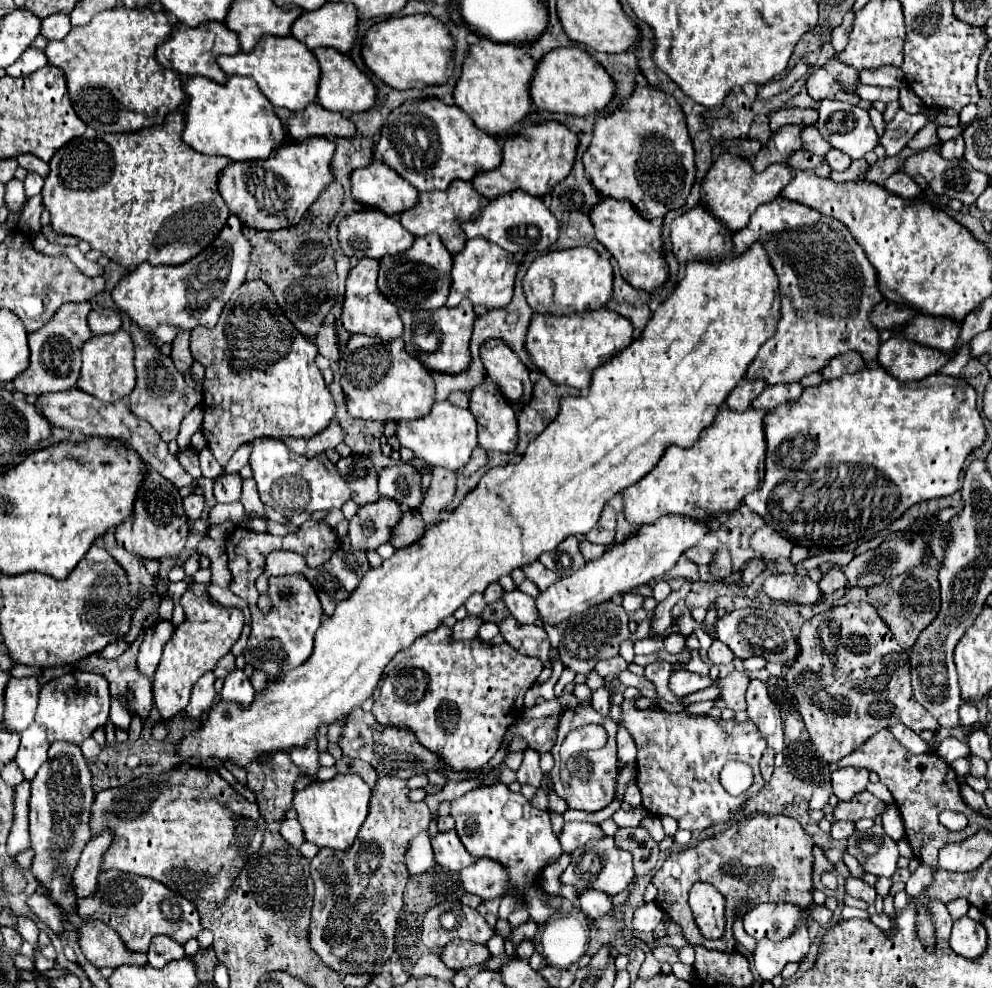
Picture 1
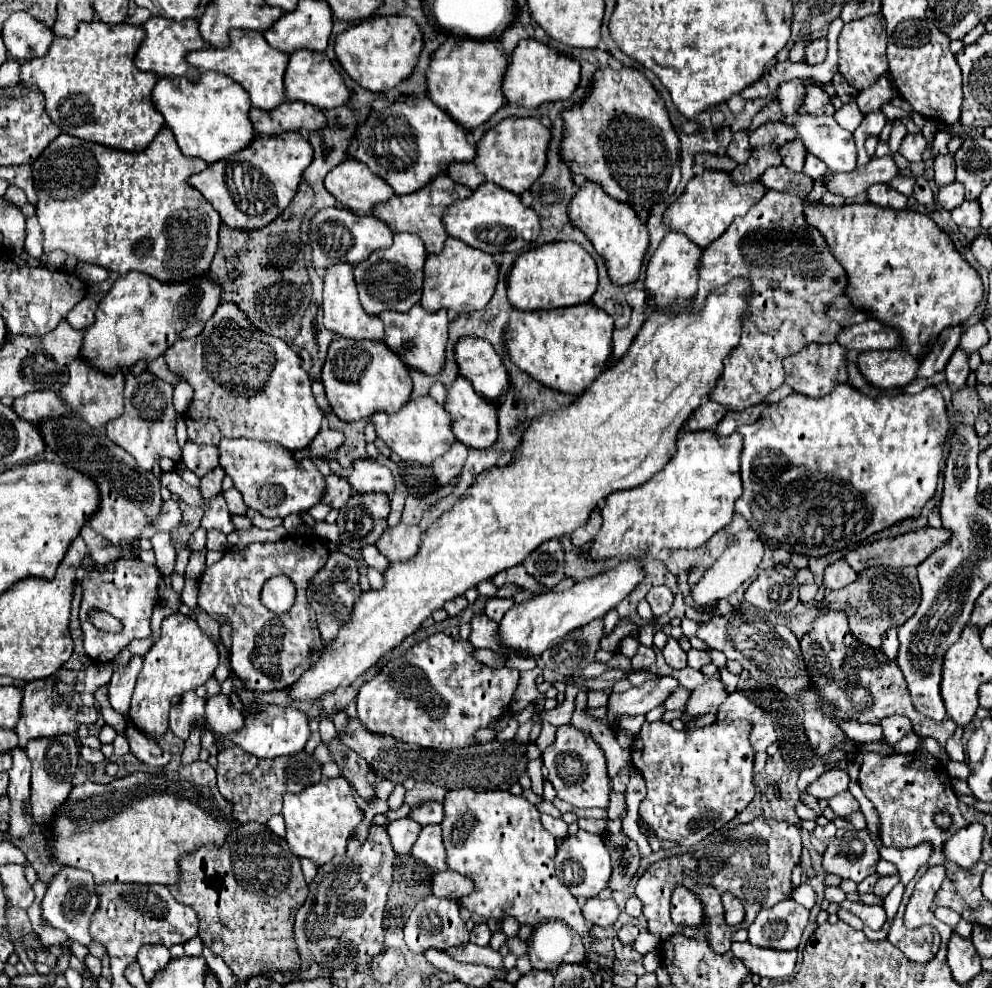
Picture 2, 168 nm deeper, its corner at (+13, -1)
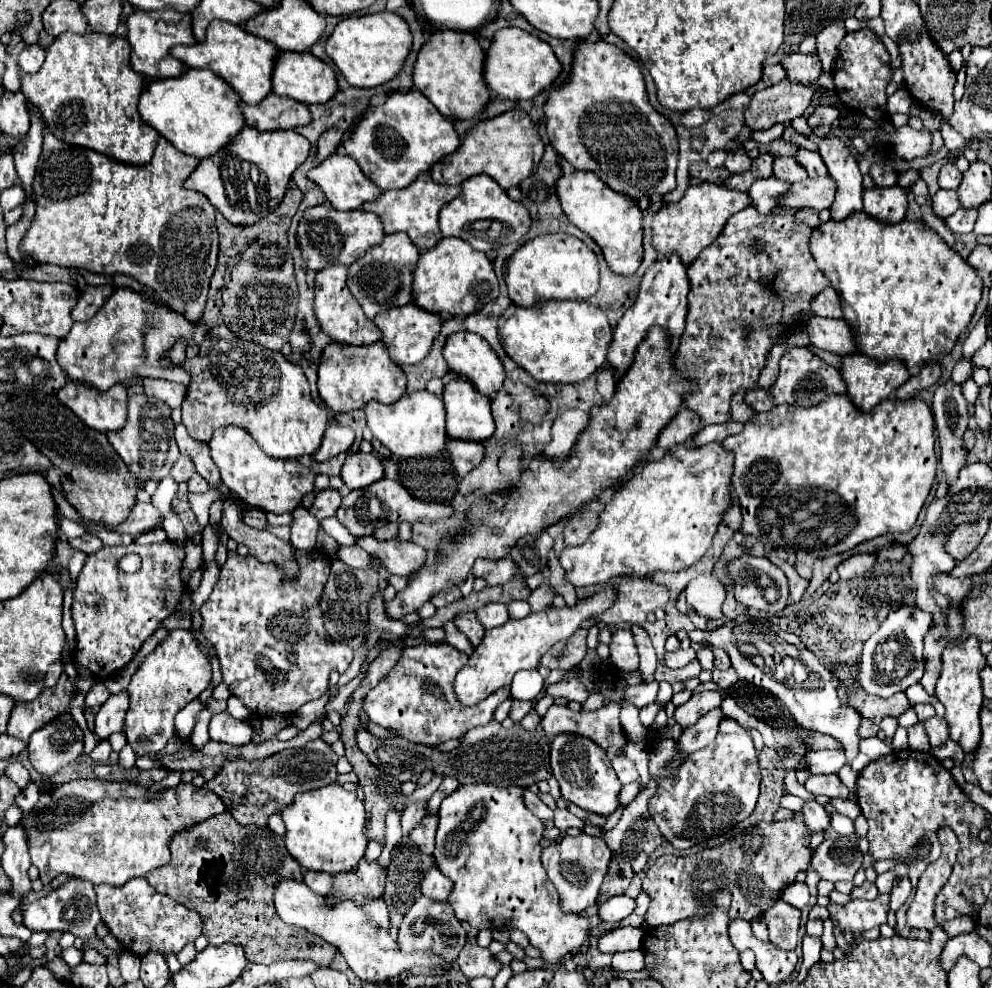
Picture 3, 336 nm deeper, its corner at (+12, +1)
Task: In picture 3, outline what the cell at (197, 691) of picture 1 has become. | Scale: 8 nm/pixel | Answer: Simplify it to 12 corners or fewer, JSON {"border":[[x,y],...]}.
{"border":[[208,709],[196,717],[190,741],[200,747],[206,745],[208,721],[212,713]]}

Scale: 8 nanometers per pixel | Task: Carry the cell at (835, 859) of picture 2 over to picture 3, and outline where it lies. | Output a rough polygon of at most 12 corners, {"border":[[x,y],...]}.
{"border":[[856,837],[824,839],[812,869],[828,881],[852,881],[864,853]]}

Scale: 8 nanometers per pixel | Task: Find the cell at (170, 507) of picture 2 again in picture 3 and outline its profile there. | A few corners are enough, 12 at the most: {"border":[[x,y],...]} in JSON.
{"border":[[138,503],[116,533],[138,537],[162,525],[152,503]]}

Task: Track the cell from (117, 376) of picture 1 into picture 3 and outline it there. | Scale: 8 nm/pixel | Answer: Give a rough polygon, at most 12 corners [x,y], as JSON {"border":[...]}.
{"border":[[68,381],[56,397],[96,431],[126,423],[124,383],[96,393]]}

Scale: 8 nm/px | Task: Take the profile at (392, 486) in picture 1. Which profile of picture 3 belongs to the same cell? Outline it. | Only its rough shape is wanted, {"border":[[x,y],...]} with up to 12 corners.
{"border":[[374,453],[346,457],[340,475],[348,489],[384,479]]}

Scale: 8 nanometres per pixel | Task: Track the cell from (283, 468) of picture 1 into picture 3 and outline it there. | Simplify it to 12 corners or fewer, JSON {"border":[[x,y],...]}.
{"border":[[214,431],[210,457],[248,505],[282,515],[314,491],[298,459],[272,459],[250,433]]}

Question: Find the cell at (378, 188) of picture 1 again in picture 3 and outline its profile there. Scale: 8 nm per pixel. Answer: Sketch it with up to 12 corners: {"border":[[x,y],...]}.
{"border":[[338,151],[308,171],[334,209],[380,195],[352,157]]}

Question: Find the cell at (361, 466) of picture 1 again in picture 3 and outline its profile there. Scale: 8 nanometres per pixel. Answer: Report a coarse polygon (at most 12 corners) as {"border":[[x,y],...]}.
{"border":[[332,487],[318,491],[310,507],[318,521],[332,517],[342,493]]}

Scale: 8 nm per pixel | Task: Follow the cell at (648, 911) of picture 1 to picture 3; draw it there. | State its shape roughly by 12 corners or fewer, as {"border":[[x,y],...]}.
{"border":[[614,927],[598,949],[618,953],[640,949],[642,927]]}

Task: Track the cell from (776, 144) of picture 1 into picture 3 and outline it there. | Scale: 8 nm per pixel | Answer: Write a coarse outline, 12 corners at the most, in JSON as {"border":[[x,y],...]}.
{"border":[[762,153],[752,161],[752,177],[770,177],[774,157]]}

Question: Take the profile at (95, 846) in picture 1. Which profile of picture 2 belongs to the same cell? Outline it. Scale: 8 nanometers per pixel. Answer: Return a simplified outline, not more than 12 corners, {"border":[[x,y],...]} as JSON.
{"border":[[63,867],[41,919],[81,945],[97,909],[91,873]]}

